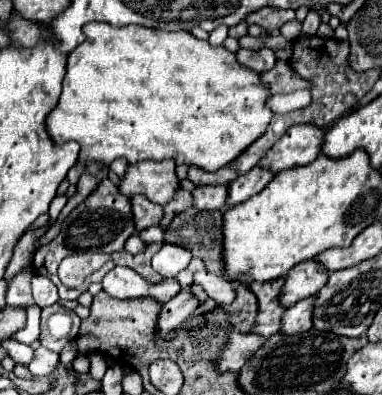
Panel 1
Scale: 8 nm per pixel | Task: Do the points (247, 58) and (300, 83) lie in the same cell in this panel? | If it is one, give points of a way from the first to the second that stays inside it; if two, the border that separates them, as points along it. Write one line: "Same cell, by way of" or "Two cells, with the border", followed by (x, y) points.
Two cells, with the border (261, 75), (263, 72), (268, 72), (269, 70), (272, 70), (278, 61)

